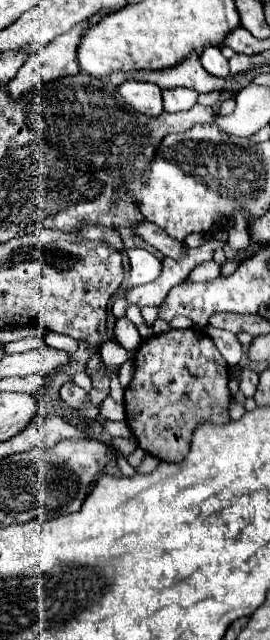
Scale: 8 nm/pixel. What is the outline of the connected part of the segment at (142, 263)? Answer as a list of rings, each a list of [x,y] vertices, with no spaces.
[[[130,248],[128,250],[128,258],[130,258],[130,288],[138,286],[138,284],[148,284],[152,280],[156,280],[162,272],[162,262],[150,254],[148,250],[142,248]]]

